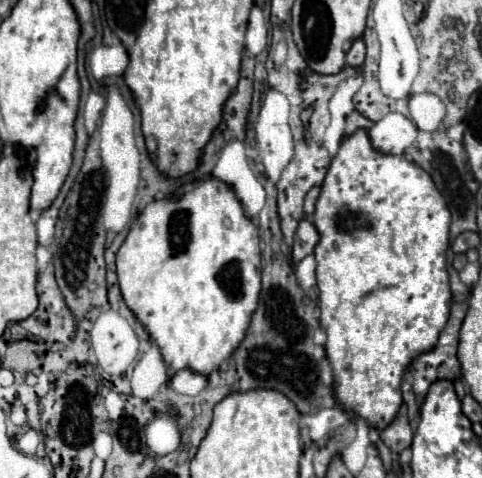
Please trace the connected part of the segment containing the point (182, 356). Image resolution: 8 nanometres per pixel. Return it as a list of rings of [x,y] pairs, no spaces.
[[[208,176],[198,186],[194,186],[194,190],[190,190],[190,192],[178,196],[178,198],[172,196],[172,198],[162,198],[162,200],[154,200],[154,202],[146,204],[146,208],[134,218],[134,222],[130,226],[130,232],[128,232],[126,240],[122,242],[118,254],[116,254],[116,266],[118,266],[118,282],[120,282],[124,302],[136,314],[136,318],[144,324],[150,338],[160,346],[162,358],[164,358],[166,368],[168,368],[168,376],[172,376],[180,368],[190,368],[190,370],[200,372],[200,374],[210,374],[238,348],[238,344],[244,338],[244,332],[248,328],[248,320],[250,320],[250,316],[252,316],[252,312],[256,310],[256,304],[258,304],[258,294],[260,294],[258,226],[246,216],[246,212],[244,212],[240,200],[236,198],[234,190],[226,182],[222,182],[214,176]]]

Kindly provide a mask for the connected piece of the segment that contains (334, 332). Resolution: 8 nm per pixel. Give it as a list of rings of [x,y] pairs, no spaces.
[[[356,130],[354,134],[346,136],[340,144],[338,154],[332,158],[330,168],[326,172],[326,178],[322,182],[322,192],[318,196],[316,202],[316,212],[314,212],[314,226],[320,234],[320,242],[314,248],[314,256],[316,256],[316,278],[318,278],[318,298],[320,298],[320,326],[324,328],[328,340],[326,340],[326,356],[332,364],[334,370],[334,380],[336,380],[336,398],[352,412],[360,414],[370,426],[374,428],[386,428],[400,404],[402,404],[402,390],[400,390],[400,382],[402,382],[402,374],[404,368],[412,362],[414,356],[418,356],[420,352],[426,352],[428,348],[432,348],[432,344],[436,344],[436,336],[440,334],[440,330],[446,326],[448,322],[448,314],[450,314],[450,282],[448,282],[448,272],[446,272],[446,248],[448,248],[448,228],[450,228],[450,212],[448,206],[444,204],[444,198],[440,196],[438,188],[432,184],[432,178],[428,176],[428,172],[424,172],[418,164],[412,164],[406,160],[406,156],[396,156],[396,154],[382,154],[378,152],[372,142],[368,140],[368,132],[366,130]]]

